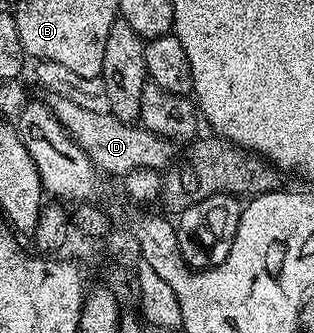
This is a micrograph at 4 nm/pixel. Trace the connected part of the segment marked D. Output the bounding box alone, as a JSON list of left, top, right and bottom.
[47,94,175,176]

